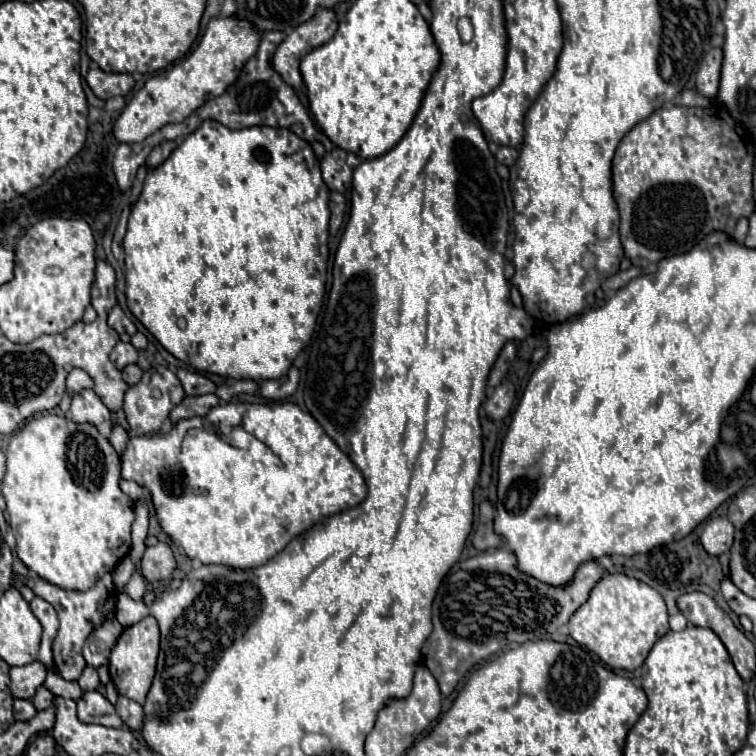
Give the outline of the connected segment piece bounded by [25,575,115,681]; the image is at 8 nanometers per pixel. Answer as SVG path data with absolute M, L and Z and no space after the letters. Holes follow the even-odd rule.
M105 575L103 579L99 579L99 583L95 583L95 587L91 587L85 593L67 591L67 589L61 589L61 587L49 583L49 581L43 581L43 579L27 579L25 585L31 587L37 597L43 597L45 601L49 601L55 607L55 611L59 615L59 631L57 631L57 635L53 639L55 667L59 669L63 679L77 681L79 675L85 669L85 659L81 655L81 647L83 647L85 639L89 637L89 633L93 629L101 627L103 617L107 619L115 611L115 585L113 585L111 577ZM101 611L103 611L103 615L101 615Z

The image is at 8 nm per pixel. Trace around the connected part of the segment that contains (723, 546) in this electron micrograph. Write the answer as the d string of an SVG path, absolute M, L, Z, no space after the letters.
M713 517L705 523L701 533L701 545L709 555L723 555L733 547L735 527L725 517Z

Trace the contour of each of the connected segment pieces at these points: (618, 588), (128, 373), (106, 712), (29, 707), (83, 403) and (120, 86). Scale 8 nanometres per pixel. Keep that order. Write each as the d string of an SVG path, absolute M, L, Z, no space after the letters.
M607 575L591 591L587 603L569 619L569 635L593 651L605 665L613 669L639 669L651 647L669 631L667 605L663 597L645 583L627 575Z
M127 365L123 371L123 381L131 387L131 385L135 385L135 383L139 383L139 379L143 377L143 371L137 367L137 365Z
M87 691L81 695L81 699L77 701L77 717L83 723L123 727L123 721L119 719L115 707L99 691Z
M17 699L15 701L15 719L17 721L29 721L35 717L35 707L31 701L25 701L25 699Z
M83 389L71 401L71 419L75 423L91 423L97 427L103 421L111 421L111 411L103 405L93 389Z
M99 67L89 69L89 75L85 77L85 81L99 99L107 99L107 97L115 97L115 95L127 95L135 85L131 75L127 75L127 73L105 73Z

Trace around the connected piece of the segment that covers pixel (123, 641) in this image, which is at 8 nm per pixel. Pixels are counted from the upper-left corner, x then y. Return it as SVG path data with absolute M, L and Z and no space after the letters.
M147 615L145 619L141 619L135 625L127 627L121 633L117 645L111 651L111 659L109 659L109 675L111 675L111 681L115 683L119 695L129 697L141 705L145 703L147 691L151 689L151 681L155 677L157 653L159 653L159 625L151 615Z

